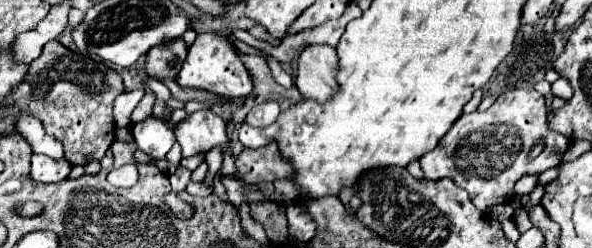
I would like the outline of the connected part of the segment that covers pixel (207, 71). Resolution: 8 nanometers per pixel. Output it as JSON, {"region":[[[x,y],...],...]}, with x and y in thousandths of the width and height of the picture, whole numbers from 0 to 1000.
{"region":[[[334,137],[318,202],[318,226],[297,306],[297,339],[307,355],[331,355],[372,395],[405,395],[426,371],[426,315],[395,210],[395,185],[375,137]]]}

